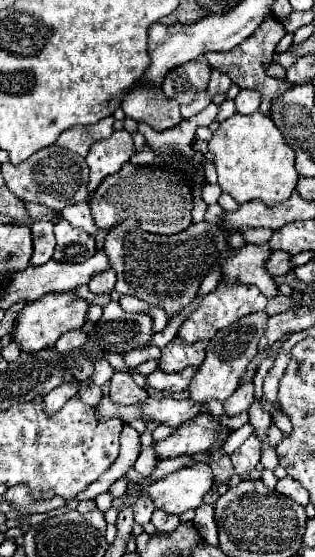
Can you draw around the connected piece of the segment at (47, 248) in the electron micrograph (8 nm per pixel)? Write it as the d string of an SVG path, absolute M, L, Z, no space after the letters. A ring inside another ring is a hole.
M32 222L30 230L32 230L32 242L34 242L34 252L30 258L32 266L42 266L52 258L56 240L54 240L54 232L52 232L52 222Z

